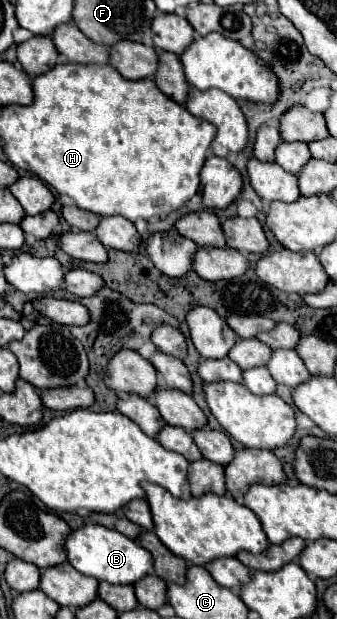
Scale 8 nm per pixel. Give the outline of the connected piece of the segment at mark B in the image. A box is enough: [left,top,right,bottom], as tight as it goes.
[65,523,153,585]

